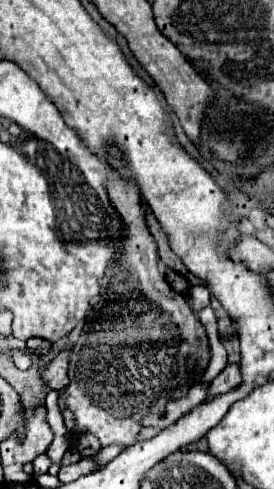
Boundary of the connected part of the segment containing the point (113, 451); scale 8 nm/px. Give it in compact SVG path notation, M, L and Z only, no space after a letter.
M110 444L110 446L106 446L106 448L102 448L102 452L100 454L96 454L96 458L98 458L98 462L100 464L108 464L112 458L116 458L124 448L128 448L128 446L120 446L120 444Z

